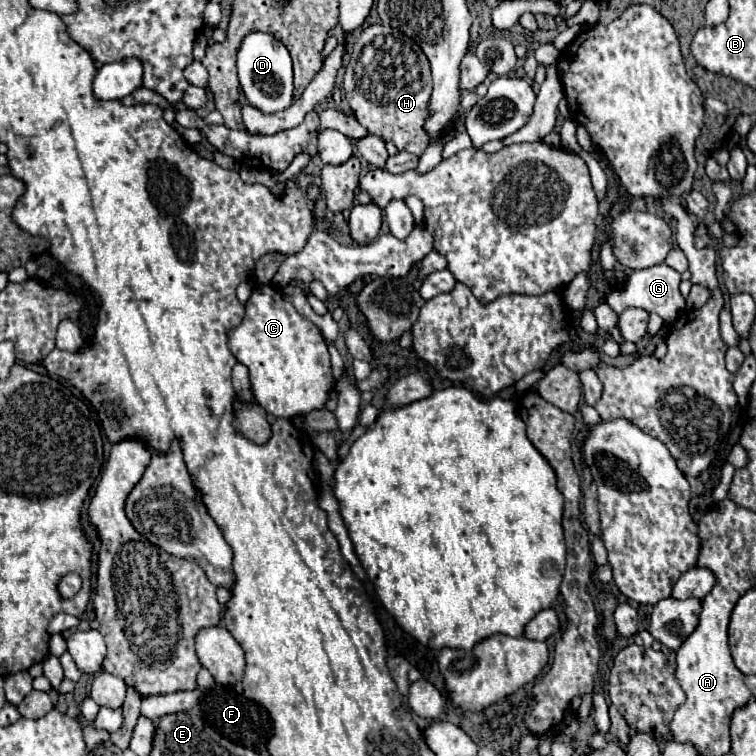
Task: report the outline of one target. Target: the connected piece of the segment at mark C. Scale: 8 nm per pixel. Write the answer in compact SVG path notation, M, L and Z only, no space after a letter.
M273 284L253 288L245 308L243 322L229 330L227 336L229 350L237 362L249 368L251 392L257 404L265 408L265 412L281 418L293 418L323 408L335 382L321 330L303 318Z

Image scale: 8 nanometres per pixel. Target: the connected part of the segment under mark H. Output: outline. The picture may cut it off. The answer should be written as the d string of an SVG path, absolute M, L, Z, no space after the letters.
M373 24L361 32L345 66L343 90L357 122L371 134L393 142L399 150L421 156L429 146L423 134L427 102L431 96L431 70L423 50L403 32Z

